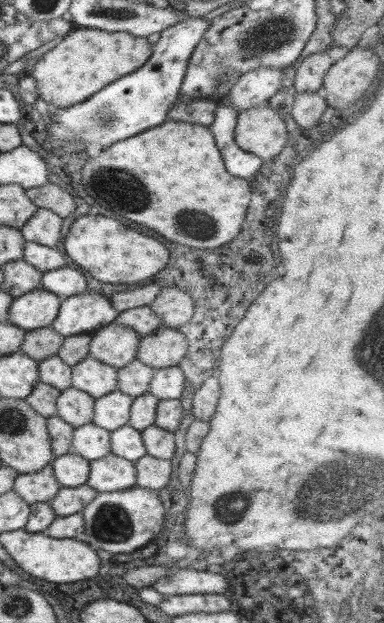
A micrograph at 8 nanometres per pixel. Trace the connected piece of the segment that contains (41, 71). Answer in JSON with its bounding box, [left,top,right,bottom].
[28,28,153,108]

